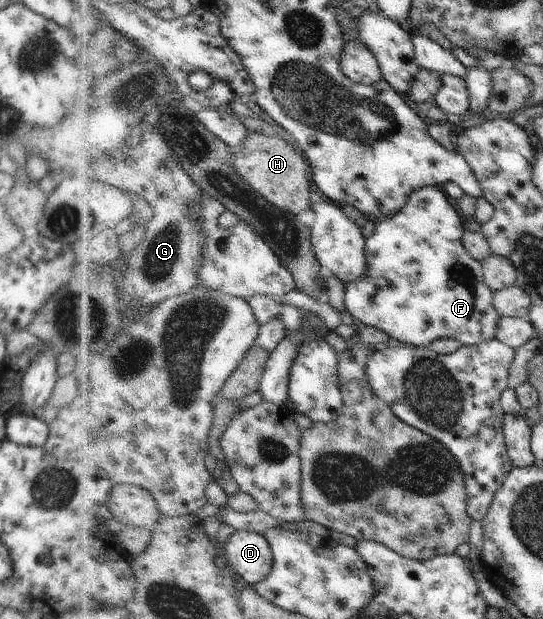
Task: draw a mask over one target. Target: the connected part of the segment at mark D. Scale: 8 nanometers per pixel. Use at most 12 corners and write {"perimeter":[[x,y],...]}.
{"perimeter":[[238,530],[224,545],[248,584],[274,572],[266,534]]}

